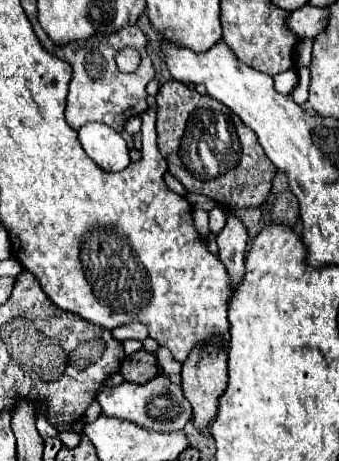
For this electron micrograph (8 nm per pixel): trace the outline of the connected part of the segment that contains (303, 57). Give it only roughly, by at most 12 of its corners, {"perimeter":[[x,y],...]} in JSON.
{"perimeter":[[302,40],[296,48],[296,68],[310,66],[312,40]]}

